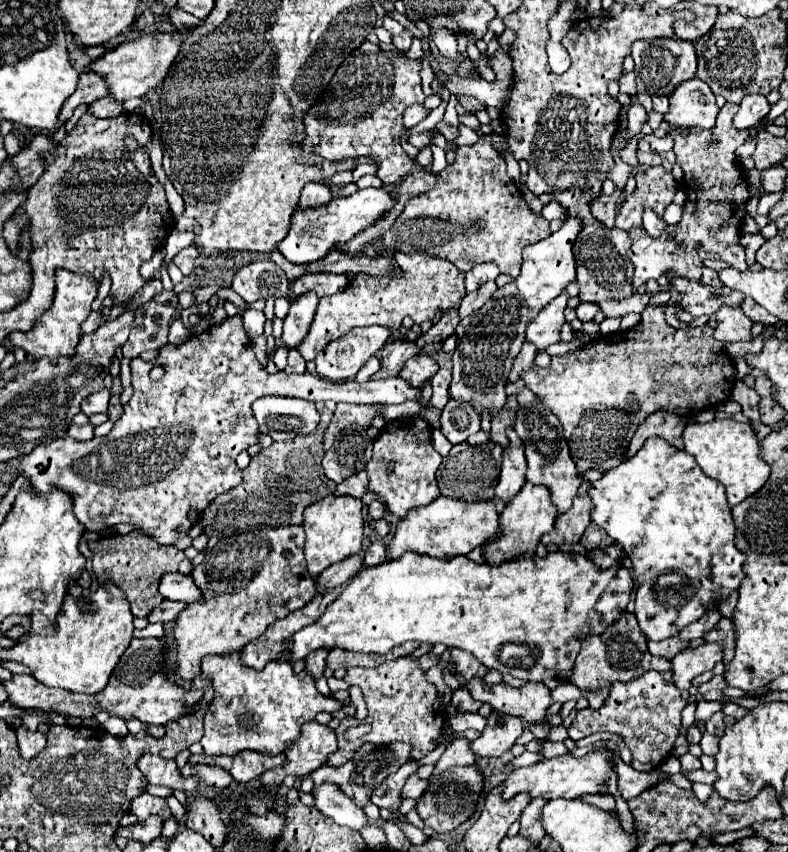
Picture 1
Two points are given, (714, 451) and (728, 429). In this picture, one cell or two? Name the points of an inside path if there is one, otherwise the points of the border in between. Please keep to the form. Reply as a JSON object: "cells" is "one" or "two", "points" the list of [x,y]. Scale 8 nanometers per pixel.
{"cells":"one","points":[[726,441]]}

